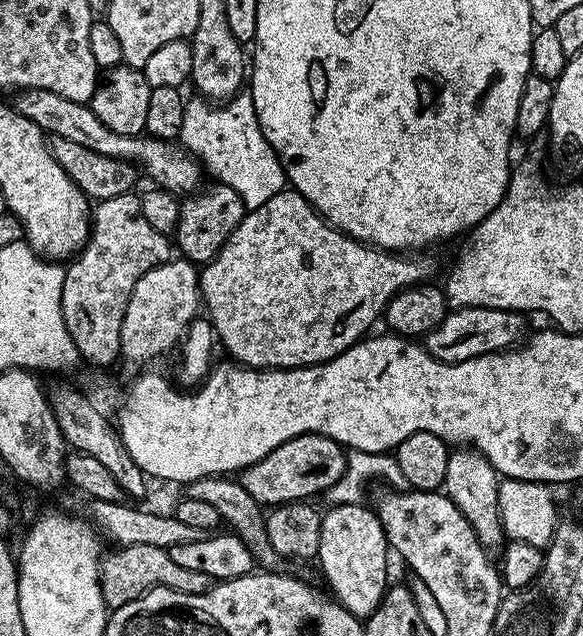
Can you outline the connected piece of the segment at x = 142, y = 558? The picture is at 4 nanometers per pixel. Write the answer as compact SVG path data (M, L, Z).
M152 545L118 546L115 551L102 558L101 566L101 592L106 608L116 609L135 601L140 595L146 595L156 587L170 587L179 593L201 595L209 590L211 580L207 573L194 573L191 569L182 569L171 561L168 550L156 548Z

